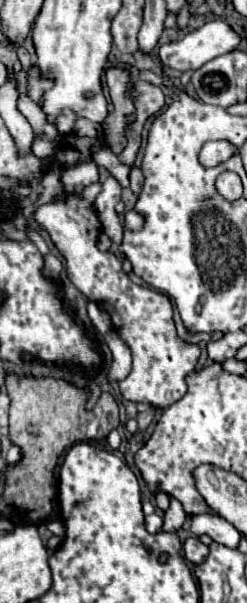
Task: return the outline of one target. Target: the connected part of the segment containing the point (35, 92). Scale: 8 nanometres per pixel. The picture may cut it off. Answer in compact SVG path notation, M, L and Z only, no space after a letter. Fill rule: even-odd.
M33 62L29 68L29 98L41 106L41 98L49 86L53 86L53 82L49 82L49 78L41 78L41 70L37 70L37 62Z

